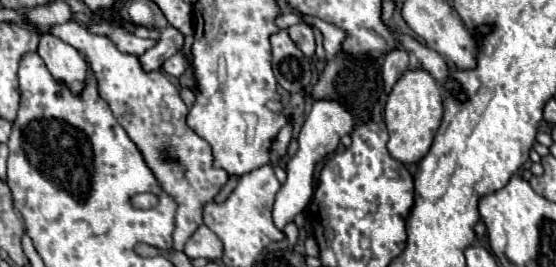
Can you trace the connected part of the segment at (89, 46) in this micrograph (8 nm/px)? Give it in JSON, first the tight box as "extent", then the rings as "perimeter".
{"extent":[36,20,228,250],"perimeter":[[[68,20],[64,24],[50,24],[36,30],[58,36],[86,58],[88,68],[96,78],[100,98],[110,106],[118,124],[142,152],[142,158],[146,160],[146,166],[154,172],[154,178],[158,180],[162,192],[166,192],[178,204],[174,248],[182,250],[186,240],[202,224],[202,206],[214,200],[214,196],[226,184],[228,172],[222,168],[214,168],[210,144],[186,124],[186,116],[190,110],[182,102],[178,86],[174,86],[160,70],[144,74],[136,56],[122,54],[106,36],[90,34],[74,20]]]}

